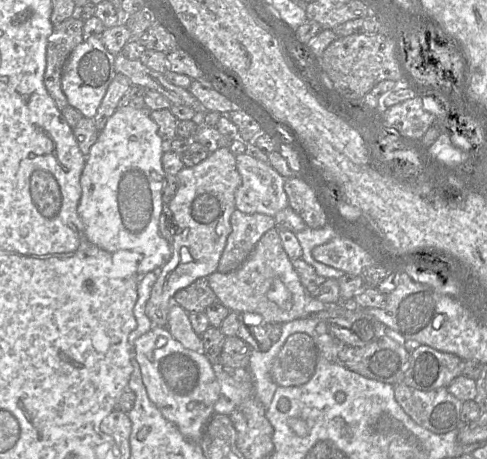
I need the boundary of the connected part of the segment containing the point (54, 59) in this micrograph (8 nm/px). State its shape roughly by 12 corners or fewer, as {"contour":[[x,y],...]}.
{"contour":[[81,19],[54,25],[48,38],[44,84],[58,109],[69,104],[62,73],[83,42]]}

